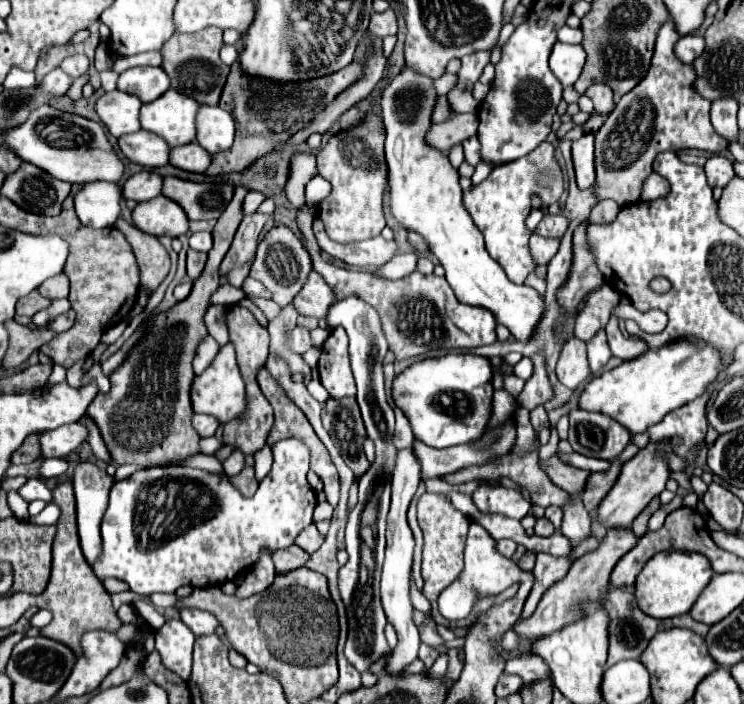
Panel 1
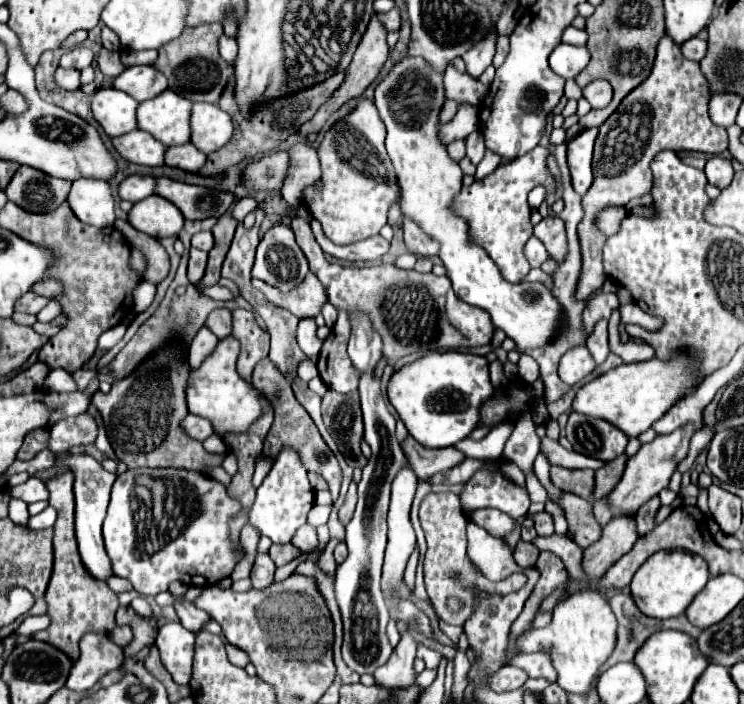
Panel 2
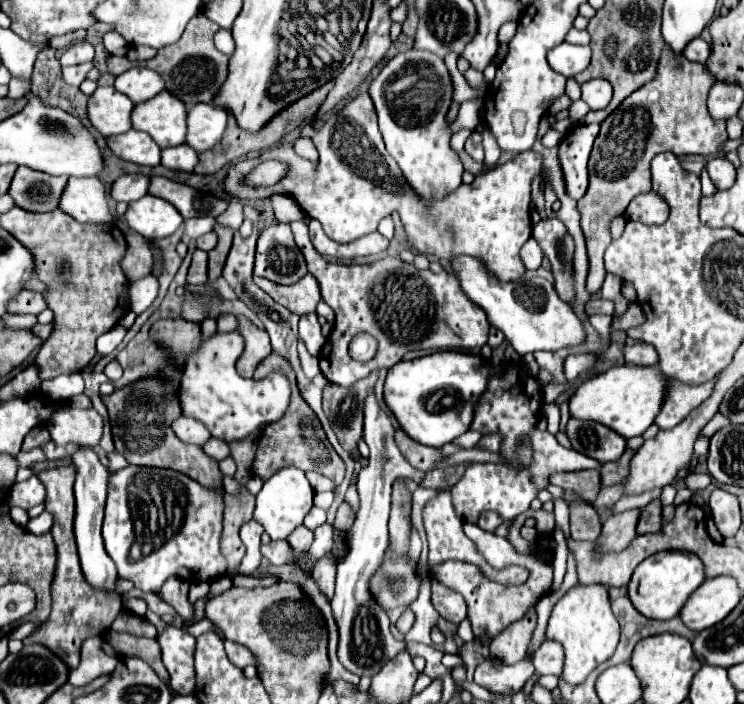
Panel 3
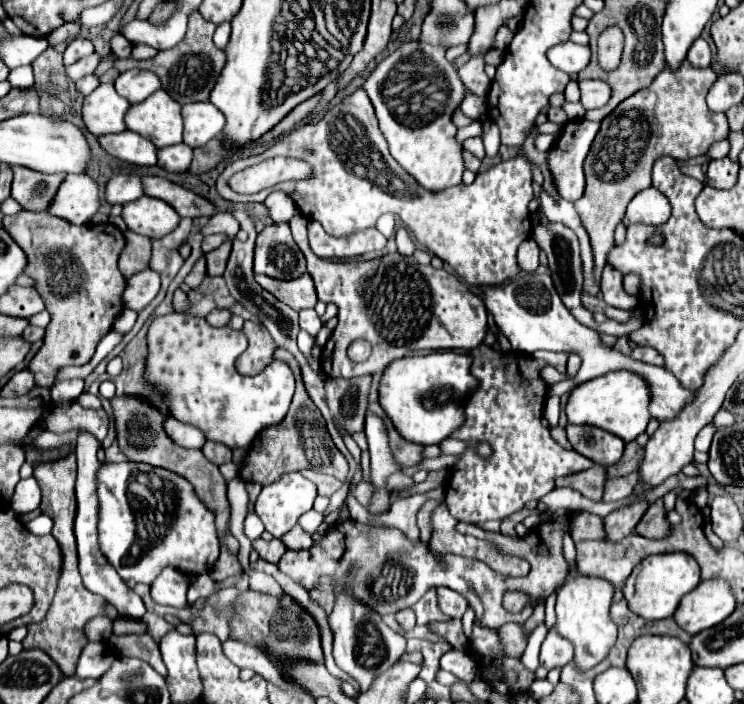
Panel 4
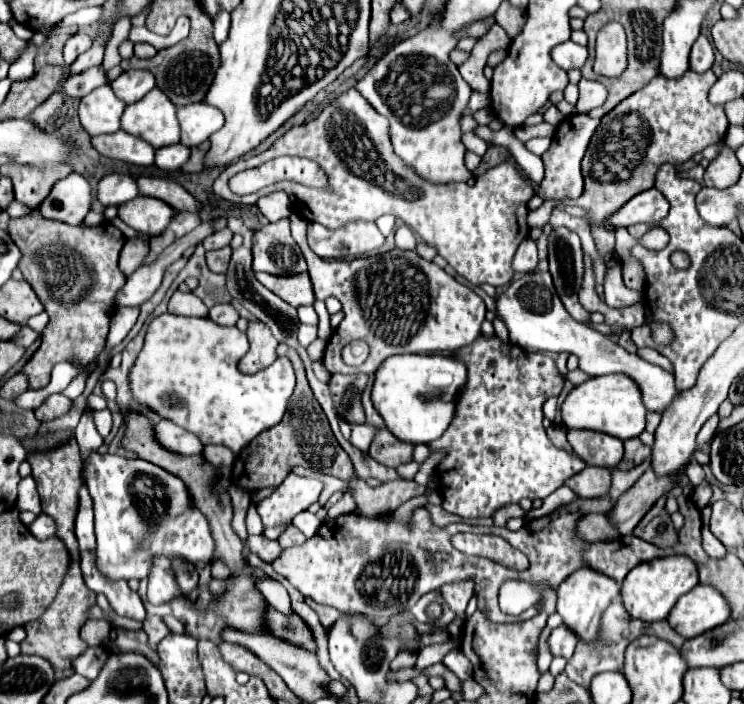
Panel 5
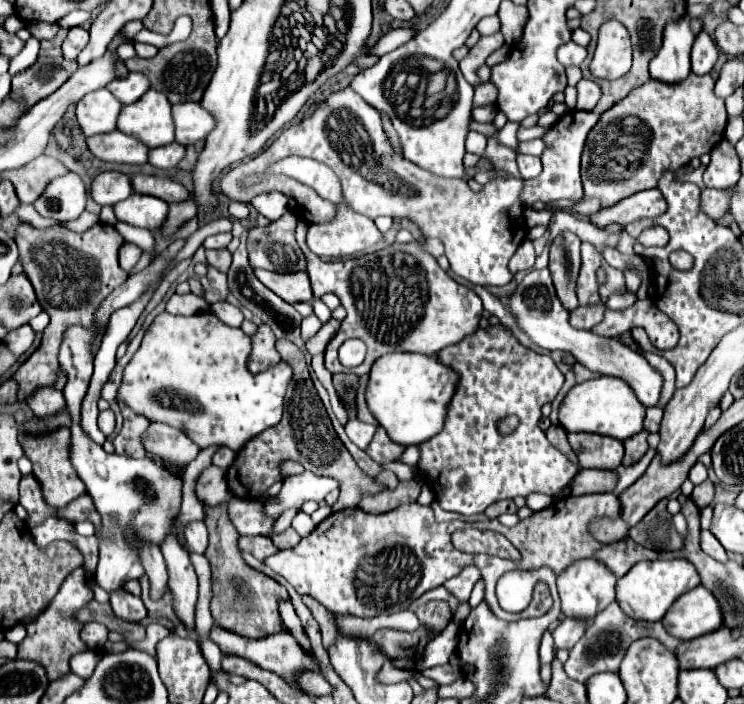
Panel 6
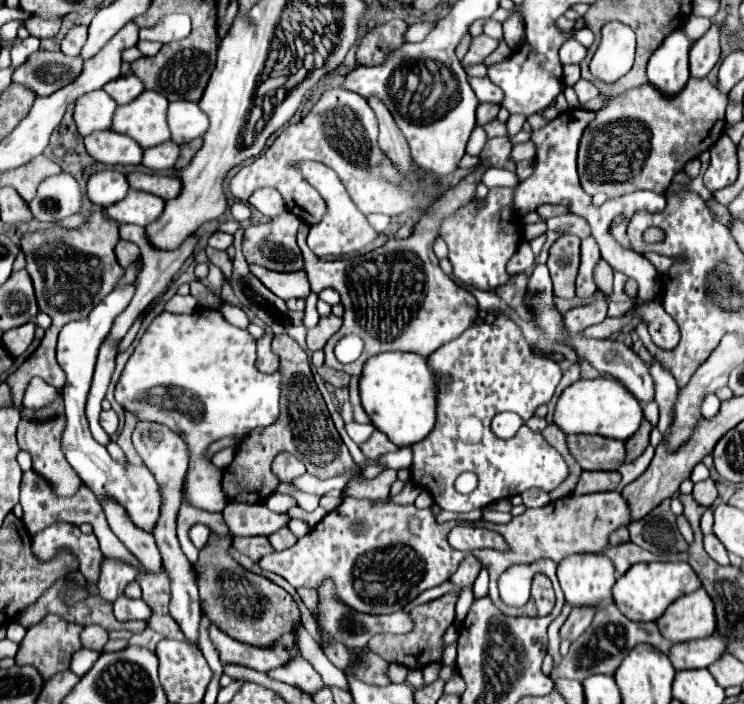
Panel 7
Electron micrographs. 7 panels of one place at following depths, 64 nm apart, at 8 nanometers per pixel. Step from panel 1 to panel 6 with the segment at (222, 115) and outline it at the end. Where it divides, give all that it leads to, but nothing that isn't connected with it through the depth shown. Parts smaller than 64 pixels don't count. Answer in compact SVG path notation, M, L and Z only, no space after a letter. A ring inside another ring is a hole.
M198 102L174 104L172 116L176 124L176 142L182 146L204 140L216 128L216 118Z

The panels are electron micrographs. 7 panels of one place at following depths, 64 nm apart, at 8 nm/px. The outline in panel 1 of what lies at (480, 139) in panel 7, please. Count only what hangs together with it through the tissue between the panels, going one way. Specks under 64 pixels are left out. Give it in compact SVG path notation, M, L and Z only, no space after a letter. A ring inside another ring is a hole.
M472 136L472 138L464 140L462 146L464 146L464 160L466 160L468 164L476 166L476 164L480 162L480 144L478 144L478 138Z

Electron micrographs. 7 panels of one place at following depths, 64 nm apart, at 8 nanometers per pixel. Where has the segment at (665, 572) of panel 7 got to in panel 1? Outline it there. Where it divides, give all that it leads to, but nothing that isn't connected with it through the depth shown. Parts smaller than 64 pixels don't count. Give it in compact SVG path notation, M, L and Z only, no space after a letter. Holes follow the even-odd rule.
M660 552L656 554L640 572L636 578L636 600L640 604L640 610L648 616L656 616L660 620L674 618L688 614L702 594L702 590L712 580L714 570L706 556L696 552Z

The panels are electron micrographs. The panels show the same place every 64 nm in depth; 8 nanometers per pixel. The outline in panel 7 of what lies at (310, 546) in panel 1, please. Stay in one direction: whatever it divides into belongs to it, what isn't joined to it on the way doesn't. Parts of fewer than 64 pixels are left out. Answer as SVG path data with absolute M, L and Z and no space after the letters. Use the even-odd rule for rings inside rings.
M284 526L284 528L280 528L278 532L270 534L268 540L270 540L270 544L274 546L274 550L286 550L286 548L294 546L298 538L292 534L292 530L290 530L288 526Z

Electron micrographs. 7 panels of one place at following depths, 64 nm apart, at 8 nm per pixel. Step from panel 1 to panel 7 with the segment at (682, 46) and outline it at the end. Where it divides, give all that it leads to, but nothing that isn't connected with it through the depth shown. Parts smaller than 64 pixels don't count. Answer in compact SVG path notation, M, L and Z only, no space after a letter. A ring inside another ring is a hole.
M710 26L710 30L698 38L690 48L690 74L708 76L720 58L720 28Z

